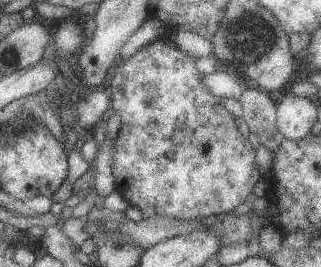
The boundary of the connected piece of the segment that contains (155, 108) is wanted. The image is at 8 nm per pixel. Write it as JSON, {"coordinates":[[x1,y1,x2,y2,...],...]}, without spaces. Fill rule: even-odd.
{"coordinates":[[171,34,159,37,114,65,109,83,109,110,117,111,122,123,111,159,115,191,129,206,139,210,143,218,165,216,189,221,232,213,260,179,255,167,256,149,239,133,233,116,220,105,221,98,213,97,203,87,201,73,193,63,195,58,179,50,172,38],[177,127,191,131,187,143,173,143,171,135]]}

